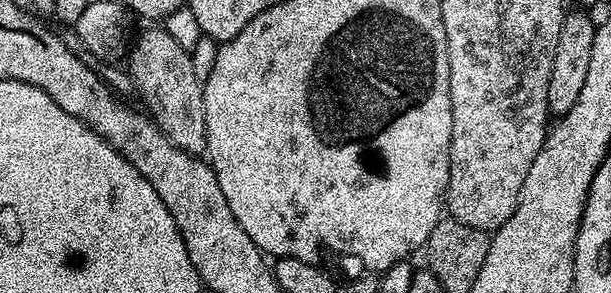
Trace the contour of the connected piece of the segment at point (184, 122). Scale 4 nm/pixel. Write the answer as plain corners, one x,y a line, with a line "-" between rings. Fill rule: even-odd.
146,30
137,38
138,35
133,39
128,50
128,63
130,62
128,73
134,82
137,97
140,96
146,101
145,109
149,117
153,118
173,146
195,156
205,155
206,121
204,120
204,96
202,95
204,83
196,80
196,71
192,69
189,49
185,45
182,47
166,30

